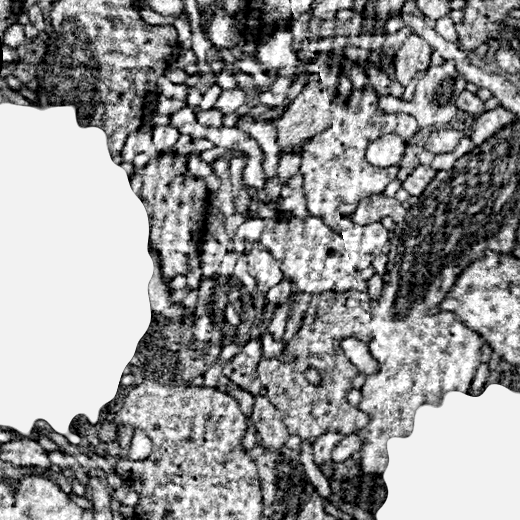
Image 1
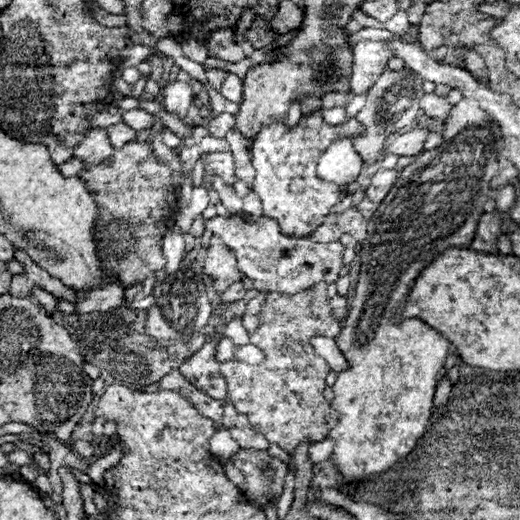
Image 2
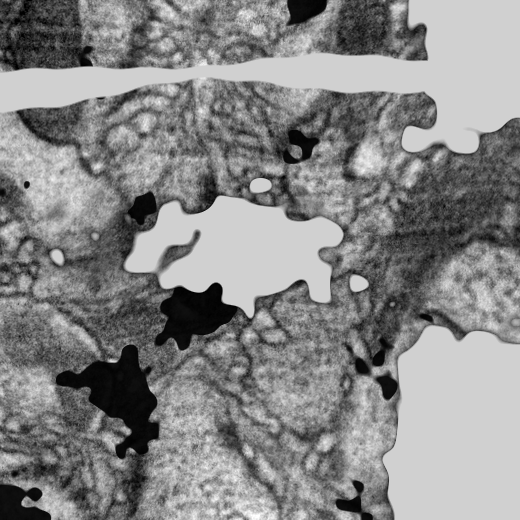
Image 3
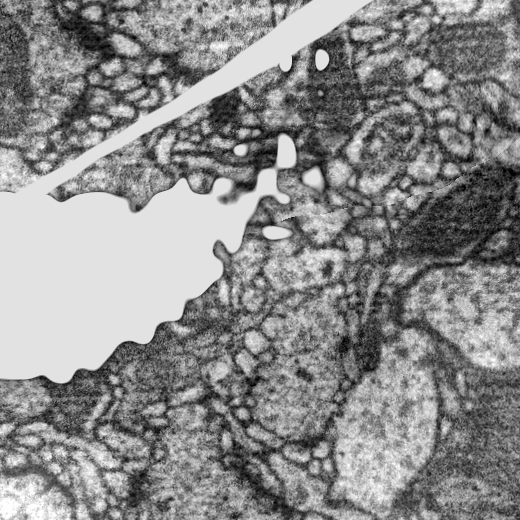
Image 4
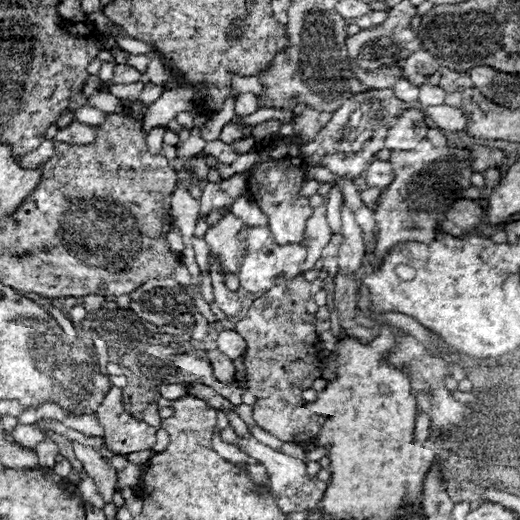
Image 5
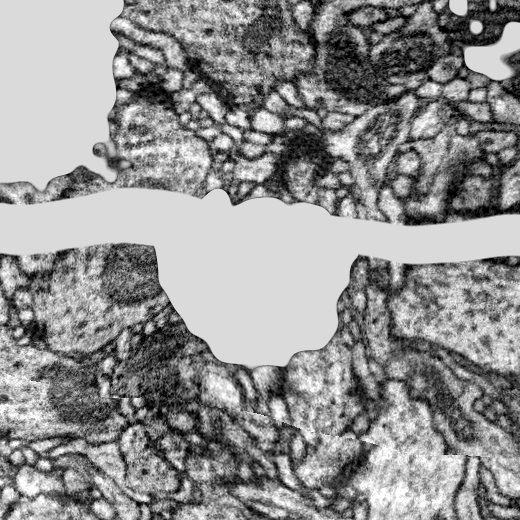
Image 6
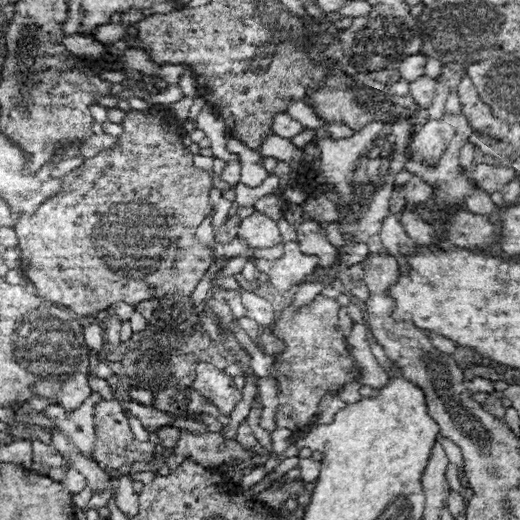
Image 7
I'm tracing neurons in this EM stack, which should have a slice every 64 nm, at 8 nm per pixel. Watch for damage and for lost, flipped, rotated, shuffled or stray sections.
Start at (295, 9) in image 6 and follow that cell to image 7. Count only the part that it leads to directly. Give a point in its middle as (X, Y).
(291, 3)

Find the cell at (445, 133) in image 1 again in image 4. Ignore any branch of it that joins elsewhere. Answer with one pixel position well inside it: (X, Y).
(427, 168)

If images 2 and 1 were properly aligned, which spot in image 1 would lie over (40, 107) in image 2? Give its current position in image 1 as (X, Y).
(86, 100)

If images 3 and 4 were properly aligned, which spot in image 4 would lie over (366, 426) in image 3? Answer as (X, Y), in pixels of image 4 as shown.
(362, 429)

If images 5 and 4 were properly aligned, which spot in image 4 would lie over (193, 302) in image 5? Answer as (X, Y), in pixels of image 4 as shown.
(217, 301)

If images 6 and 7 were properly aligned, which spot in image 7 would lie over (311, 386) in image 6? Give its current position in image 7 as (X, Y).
(299, 355)

